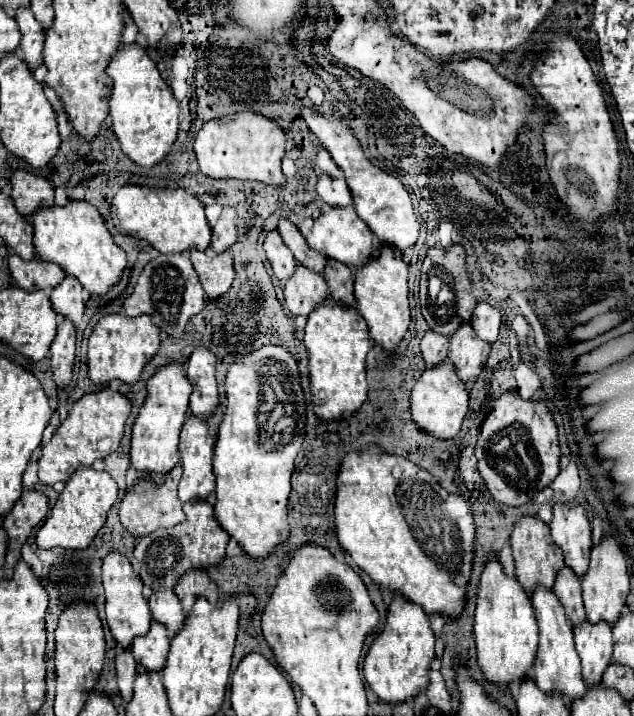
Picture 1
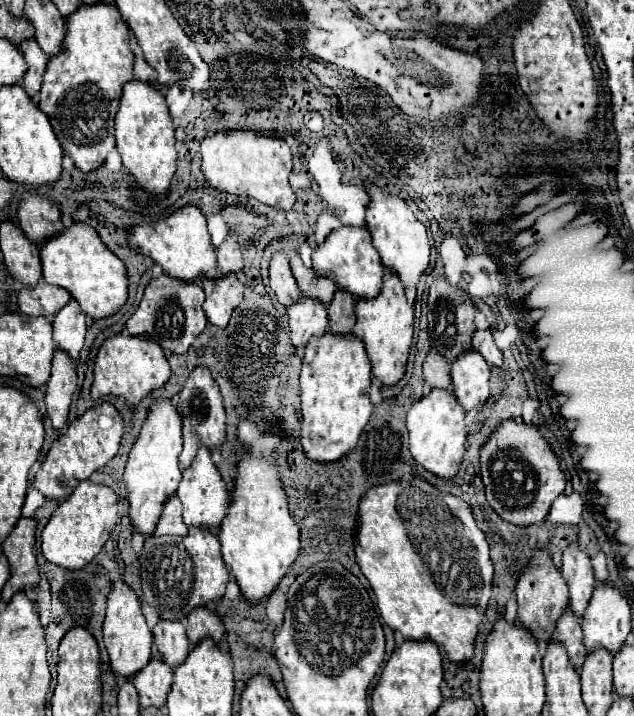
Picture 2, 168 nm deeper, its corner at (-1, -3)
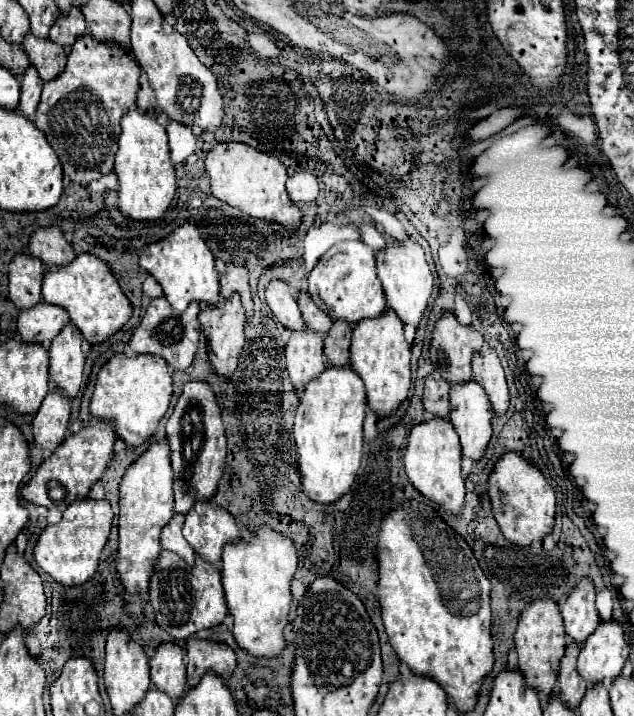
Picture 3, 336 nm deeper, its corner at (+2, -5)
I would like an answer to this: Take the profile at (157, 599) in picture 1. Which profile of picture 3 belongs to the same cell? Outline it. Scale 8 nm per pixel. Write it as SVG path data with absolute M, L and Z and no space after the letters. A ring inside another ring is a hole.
M162 642L150 658L150 668L152 684L172 700L180 700L186 692L184 650L176 642Z

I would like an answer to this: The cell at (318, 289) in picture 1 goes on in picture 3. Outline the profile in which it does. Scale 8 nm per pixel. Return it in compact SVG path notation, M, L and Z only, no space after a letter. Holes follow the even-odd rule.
M310 328L292 330L290 342L286 344L286 368L294 386L304 386L324 370L324 352L320 332L310 332Z

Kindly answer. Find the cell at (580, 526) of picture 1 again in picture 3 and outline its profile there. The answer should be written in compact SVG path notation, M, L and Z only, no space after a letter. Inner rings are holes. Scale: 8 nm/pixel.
M580 578L576 588L572 588L570 596L566 598L564 606L560 606L562 616L564 616L564 626L566 626L566 634L582 644L590 632L596 630L596 626L600 624L596 606L594 606L594 584L588 578Z

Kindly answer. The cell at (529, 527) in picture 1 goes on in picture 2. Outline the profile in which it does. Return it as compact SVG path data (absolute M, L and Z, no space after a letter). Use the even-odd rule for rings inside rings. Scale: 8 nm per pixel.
M545 548L535 550L531 560L531 570L527 570L527 574L521 574L515 594L517 594L517 606L519 606L517 622L525 630L529 630L537 642L549 642L555 632L557 620L569 608L569 590L567 590L567 584L563 582L561 572L555 568Z

